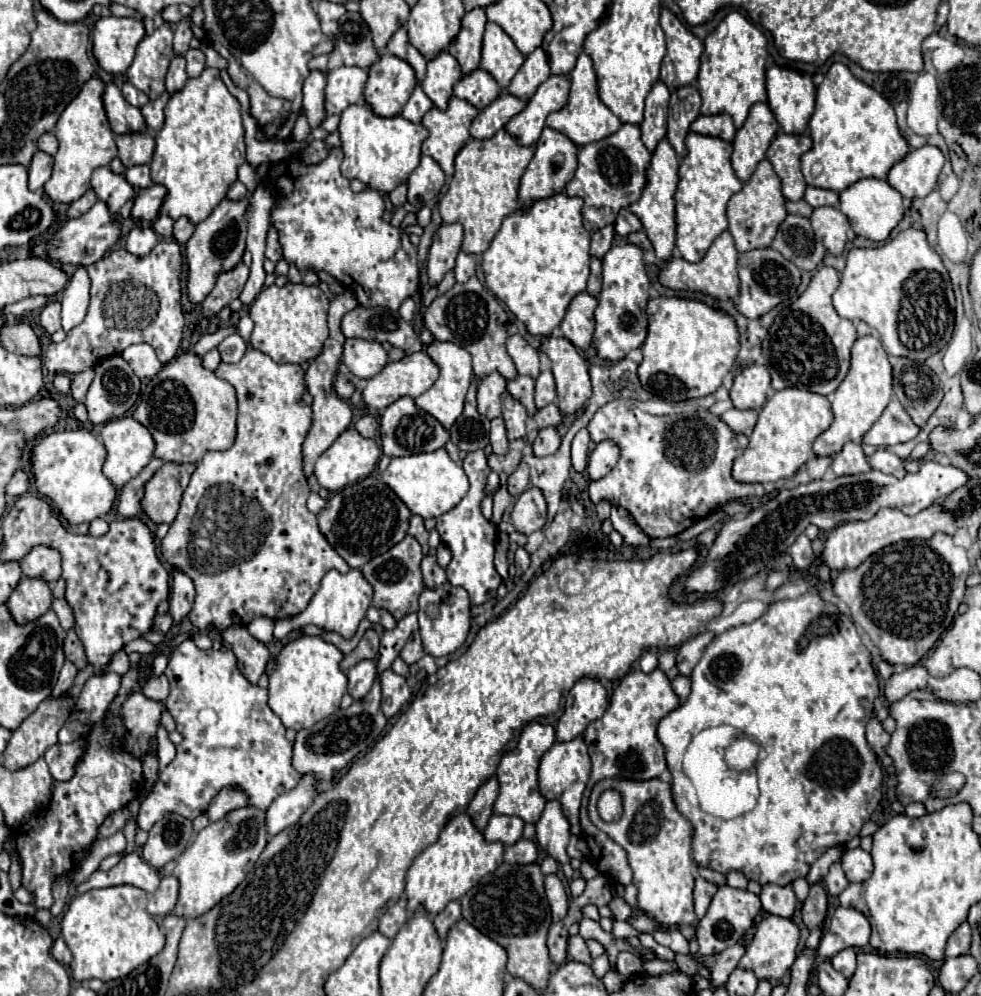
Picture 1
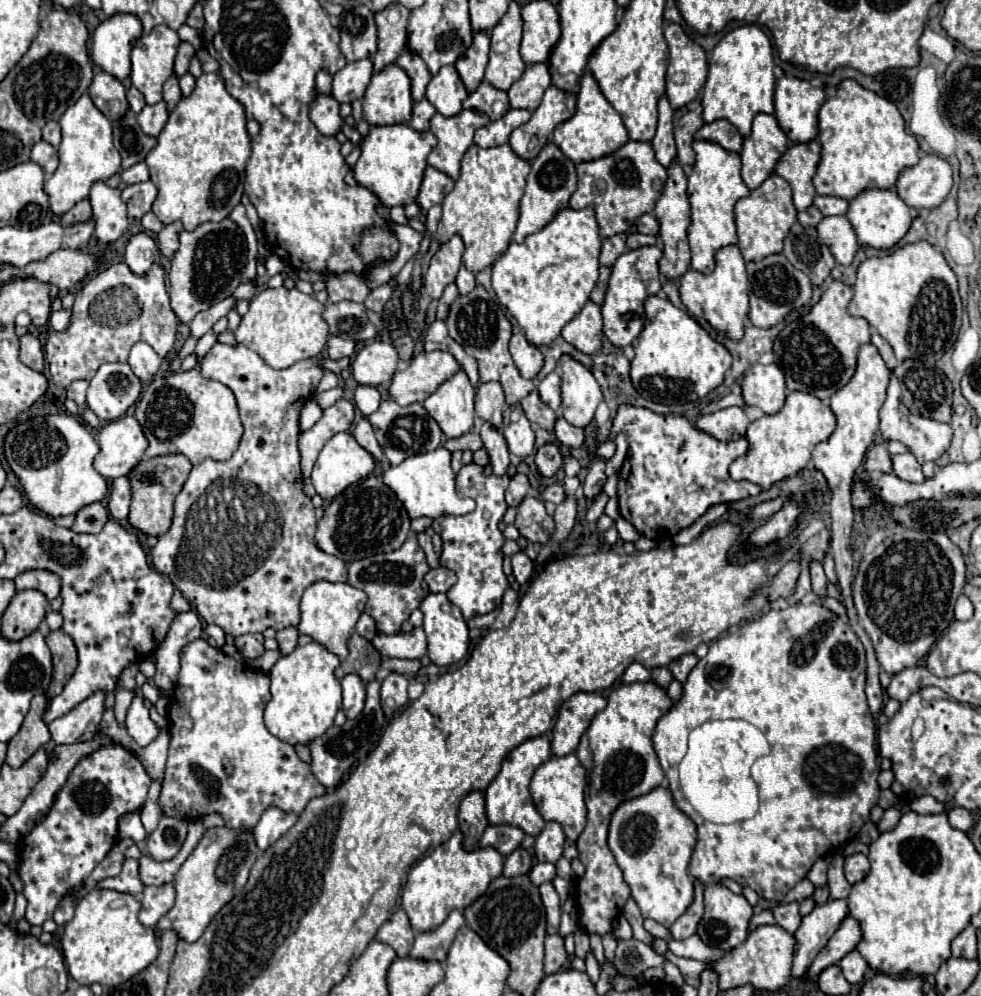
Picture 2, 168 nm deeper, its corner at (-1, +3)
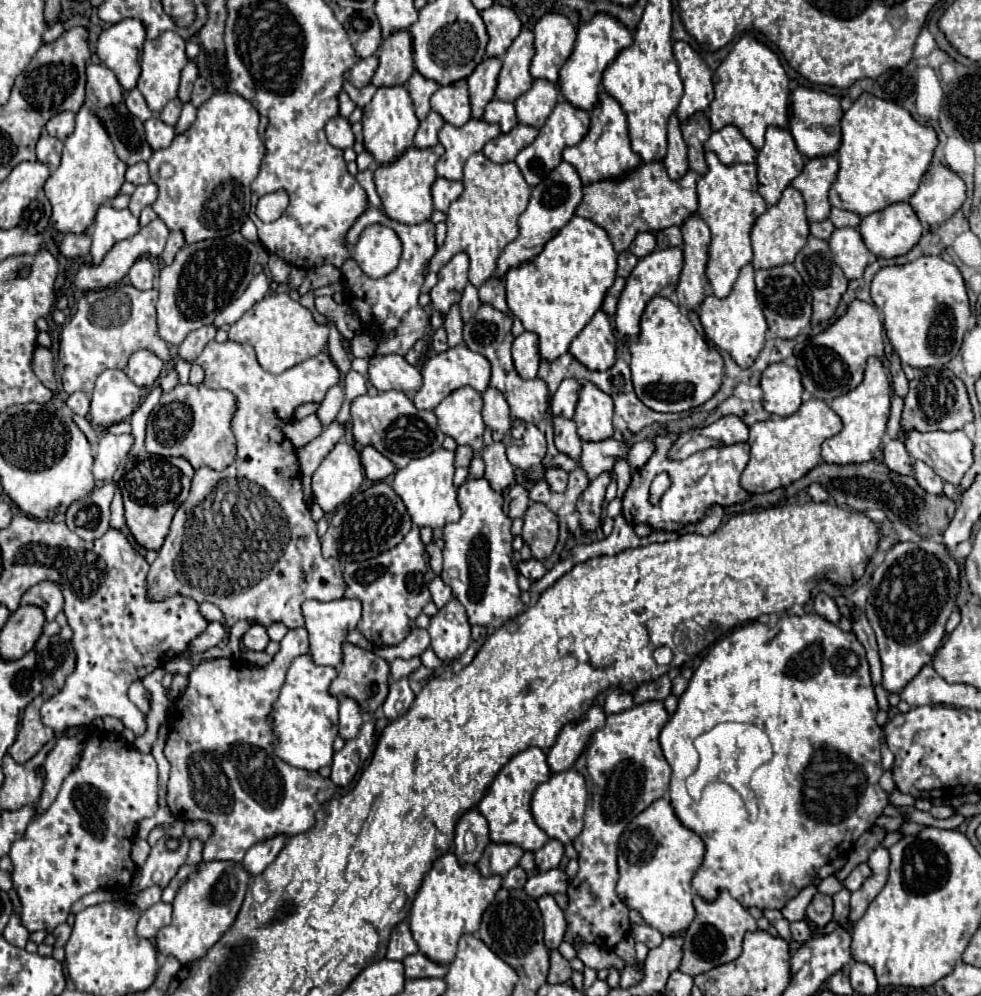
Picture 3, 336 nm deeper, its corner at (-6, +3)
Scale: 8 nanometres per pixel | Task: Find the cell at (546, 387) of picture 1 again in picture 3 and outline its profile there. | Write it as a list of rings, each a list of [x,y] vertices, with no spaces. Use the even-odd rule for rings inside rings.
[[[565,378],[557,392],[551,398],[551,410],[555,416],[567,416],[573,418],[573,410],[577,404],[577,390],[579,390],[579,382],[575,378]]]

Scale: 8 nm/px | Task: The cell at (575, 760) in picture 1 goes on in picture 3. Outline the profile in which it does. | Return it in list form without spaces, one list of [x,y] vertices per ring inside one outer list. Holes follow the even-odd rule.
[[[569,768],[565,772],[551,774],[547,782],[537,786],[531,802],[531,812],[535,822],[549,834],[549,838],[557,838],[563,844],[567,844],[567,842],[573,842],[573,838],[579,836],[583,830],[585,804],[587,804],[585,778],[575,768]]]

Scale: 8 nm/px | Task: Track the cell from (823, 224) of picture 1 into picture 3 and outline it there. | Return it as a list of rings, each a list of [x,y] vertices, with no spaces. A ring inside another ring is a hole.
[[[851,226],[835,228],[835,232],[829,238],[829,248],[831,248],[833,260],[841,266],[843,274],[849,280],[861,278],[865,266],[869,264],[871,254],[865,248],[857,228],[851,228]]]

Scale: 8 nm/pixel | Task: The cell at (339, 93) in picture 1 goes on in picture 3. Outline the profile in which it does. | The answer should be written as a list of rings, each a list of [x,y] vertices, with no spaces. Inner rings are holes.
[[[369,56],[359,60],[353,68],[351,68],[351,84],[355,88],[365,88],[367,84],[371,84],[371,78],[375,74],[375,68],[379,64],[377,56]]]

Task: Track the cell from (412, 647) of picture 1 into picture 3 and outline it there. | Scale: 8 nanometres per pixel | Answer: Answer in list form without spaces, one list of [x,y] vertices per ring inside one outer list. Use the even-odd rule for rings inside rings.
[[[413,628],[411,634],[395,644],[395,646],[375,646],[373,652],[377,656],[381,656],[383,660],[387,662],[393,662],[395,658],[403,658],[403,660],[409,660],[409,658],[415,658],[415,656],[421,656],[425,650],[429,648],[429,632],[427,630],[421,630],[421,628]]]

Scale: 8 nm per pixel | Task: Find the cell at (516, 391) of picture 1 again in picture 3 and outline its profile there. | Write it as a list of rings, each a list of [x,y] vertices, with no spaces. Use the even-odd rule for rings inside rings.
[[[553,416],[553,430],[555,430],[555,446],[559,452],[579,460],[581,456],[581,438],[577,436],[575,422],[563,416]]]

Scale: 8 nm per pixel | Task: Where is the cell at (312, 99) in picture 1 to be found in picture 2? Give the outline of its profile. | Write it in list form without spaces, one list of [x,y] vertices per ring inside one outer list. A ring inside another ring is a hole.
[[[318,94],[312,102],[310,120],[324,136],[336,136],[344,124],[344,118],[340,116],[340,104],[332,96],[324,94]]]

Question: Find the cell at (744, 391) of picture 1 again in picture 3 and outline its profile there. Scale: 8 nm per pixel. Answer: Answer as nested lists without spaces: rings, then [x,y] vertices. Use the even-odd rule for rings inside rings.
[[[783,362],[769,364],[761,374],[763,408],[775,416],[789,416],[801,406],[801,376]]]

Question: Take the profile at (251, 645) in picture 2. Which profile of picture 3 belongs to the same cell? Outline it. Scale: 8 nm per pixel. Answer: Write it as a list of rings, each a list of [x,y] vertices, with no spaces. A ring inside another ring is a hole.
[[[251,626],[243,636],[243,644],[249,650],[265,650],[267,642],[269,642],[269,636],[263,626]]]

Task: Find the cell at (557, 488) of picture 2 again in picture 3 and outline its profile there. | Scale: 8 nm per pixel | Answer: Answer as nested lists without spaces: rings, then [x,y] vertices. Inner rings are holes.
[[[537,482],[531,490],[529,490],[529,498],[533,500],[533,502],[543,502],[543,504],[547,504],[549,502],[549,498],[551,498],[551,490],[549,490],[549,484],[547,482]]]

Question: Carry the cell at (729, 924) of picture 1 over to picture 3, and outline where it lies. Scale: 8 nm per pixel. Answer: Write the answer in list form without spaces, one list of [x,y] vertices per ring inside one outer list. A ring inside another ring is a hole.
[[[727,890],[719,892],[719,896],[711,902],[701,898],[699,894],[695,894],[693,904],[695,904],[697,916],[691,922],[691,926],[687,928],[685,944],[683,944],[683,960],[679,966],[679,970],[689,976],[701,974],[705,970],[711,970],[713,966],[719,966],[719,964],[725,964],[725,962],[731,962],[733,958],[737,958],[741,954],[741,944],[743,944],[745,932],[757,930],[757,920]]]

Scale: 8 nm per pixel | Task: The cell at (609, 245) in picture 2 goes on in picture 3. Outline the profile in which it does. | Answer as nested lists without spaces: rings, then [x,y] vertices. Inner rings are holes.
[[[625,250],[625,252],[619,252],[619,258],[617,258],[617,276],[623,276],[623,278],[627,278],[629,276],[629,272],[633,270],[633,266],[637,264],[637,256],[633,256],[629,250]]]

